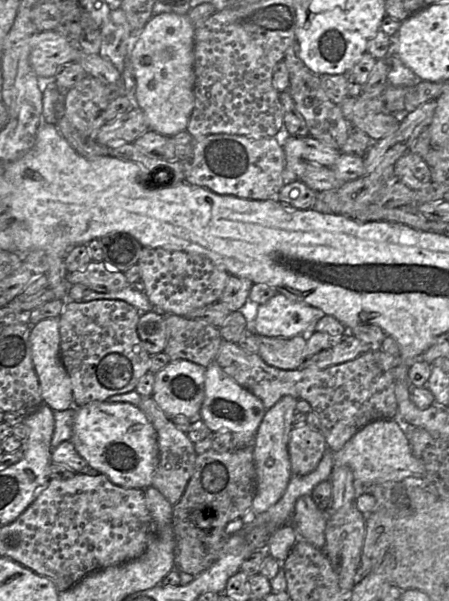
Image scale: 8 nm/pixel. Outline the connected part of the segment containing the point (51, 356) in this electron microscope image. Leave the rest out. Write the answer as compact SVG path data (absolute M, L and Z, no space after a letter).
M47 318L31 325L30 353L38 376L43 403L56 411L63 411L73 407L71 380L60 357L59 318Z

